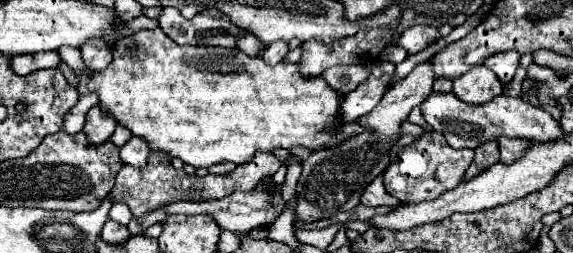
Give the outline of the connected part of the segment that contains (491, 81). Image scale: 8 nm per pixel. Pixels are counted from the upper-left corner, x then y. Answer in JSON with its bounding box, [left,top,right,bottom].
[453,65,503,105]

